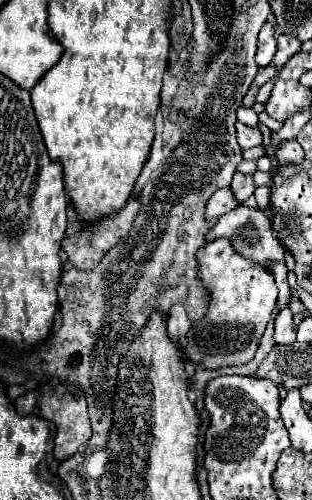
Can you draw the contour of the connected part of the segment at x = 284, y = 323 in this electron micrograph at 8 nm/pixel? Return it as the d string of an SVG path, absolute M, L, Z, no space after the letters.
M283 309L275 317L275 343L279 345L289 345L295 341L295 323L293 323L293 313L289 309Z

